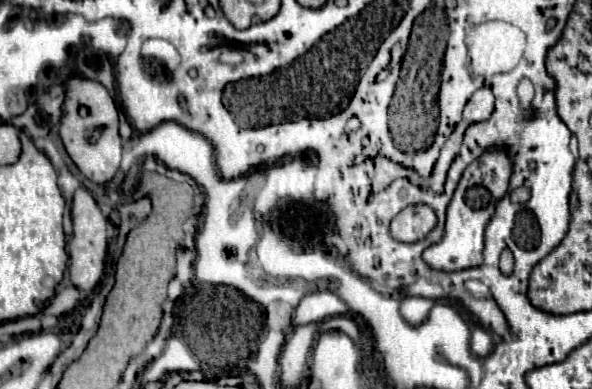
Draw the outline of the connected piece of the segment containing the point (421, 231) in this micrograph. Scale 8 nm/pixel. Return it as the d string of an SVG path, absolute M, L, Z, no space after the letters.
M420 204L420 206L408 206L404 208L404 212L400 212L392 224L390 224L390 232L398 242L418 242L424 240L432 228L436 226L436 214L432 212L430 206Z

